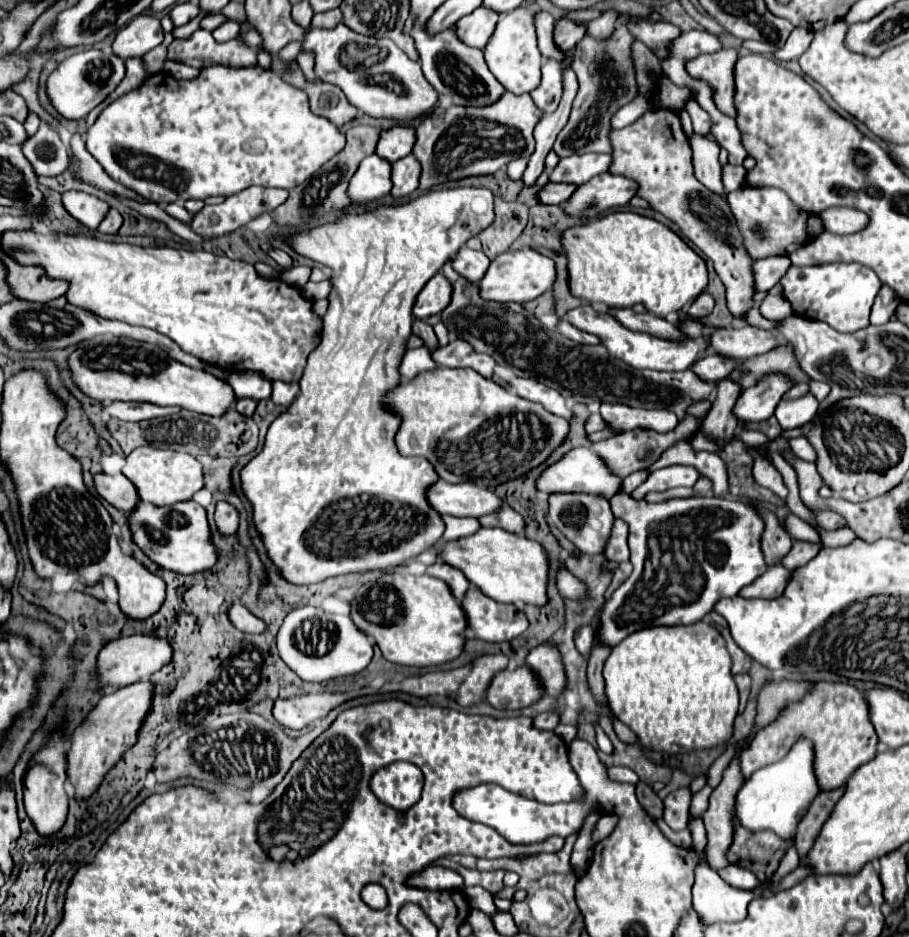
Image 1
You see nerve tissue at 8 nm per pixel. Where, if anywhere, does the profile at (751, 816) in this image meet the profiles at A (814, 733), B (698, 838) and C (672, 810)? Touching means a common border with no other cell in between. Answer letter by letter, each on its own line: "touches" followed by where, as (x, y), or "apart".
A: touches (787, 753)
B: apart
C: apart

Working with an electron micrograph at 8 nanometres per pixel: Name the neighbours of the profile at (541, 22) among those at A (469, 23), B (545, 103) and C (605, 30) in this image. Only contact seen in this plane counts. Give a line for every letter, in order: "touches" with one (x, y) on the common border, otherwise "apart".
A: apart
B: touches (555, 59)
C: apart

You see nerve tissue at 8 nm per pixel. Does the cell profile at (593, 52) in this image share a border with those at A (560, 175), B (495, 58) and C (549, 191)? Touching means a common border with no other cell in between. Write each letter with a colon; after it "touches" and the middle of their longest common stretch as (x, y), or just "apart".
A: touches (585, 153)
B: apart
C: apart

